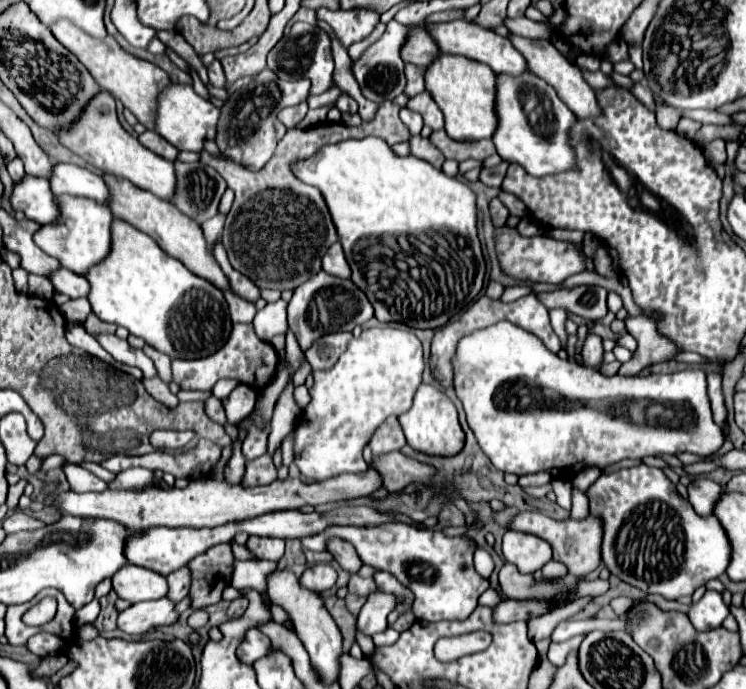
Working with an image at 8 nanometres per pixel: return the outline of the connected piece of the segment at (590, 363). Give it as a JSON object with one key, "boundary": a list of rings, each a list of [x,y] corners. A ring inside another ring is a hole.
{"boundary":[[[589,335],[585,339],[585,345],[581,349],[581,357],[583,357],[583,365],[597,369],[603,363],[603,345],[601,345],[601,337],[597,335]]]}

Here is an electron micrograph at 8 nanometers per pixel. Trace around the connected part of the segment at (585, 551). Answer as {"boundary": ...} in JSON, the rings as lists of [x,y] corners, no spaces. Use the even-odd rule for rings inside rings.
{"boundary":[[[519,511],[511,519],[509,529],[523,531],[523,533],[533,533],[533,535],[545,539],[553,549],[553,557],[563,561],[567,565],[569,573],[577,573],[579,577],[585,577],[587,573],[591,573],[593,569],[597,569],[601,565],[601,539],[603,539],[601,537],[601,533],[603,533],[601,517],[587,515],[585,519],[569,517],[569,519],[555,521],[541,511]]]}

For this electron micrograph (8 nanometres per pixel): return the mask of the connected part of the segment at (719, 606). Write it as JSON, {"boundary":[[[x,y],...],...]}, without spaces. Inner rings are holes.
{"boundary":[[[707,591],[699,603],[689,609],[689,621],[697,631],[709,631],[721,627],[725,617],[729,615],[729,607],[725,605],[721,593]]]}

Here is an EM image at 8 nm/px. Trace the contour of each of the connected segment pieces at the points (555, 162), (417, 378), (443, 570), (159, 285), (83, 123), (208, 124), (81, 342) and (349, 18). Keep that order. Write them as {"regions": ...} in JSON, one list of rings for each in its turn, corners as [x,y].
{"regions":[[[[525,73],[525,77],[497,75],[497,81],[497,113],[501,125],[493,135],[493,143],[501,159],[521,165],[533,177],[577,169],[577,157],[571,145],[571,129],[577,117],[559,99],[557,91],[533,73]]],[[[371,327],[363,329],[357,339],[351,339],[345,353],[331,369],[313,371],[315,383],[309,389],[311,401],[303,409],[301,421],[293,429],[293,449],[295,465],[301,475],[311,481],[325,481],[341,473],[361,473],[369,465],[363,459],[363,449],[369,445],[375,429],[391,415],[401,415],[409,409],[413,393],[421,383],[421,373],[425,367],[421,341],[409,333],[395,327]]],[[[389,523],[389,525],[381,525],[381,527],[371,526],[331,526],[324,532],[307,536],[301,539],[303,549],[312,551],[326,550],[326,543],[333,537],[345,539],[349,541],[357,555],[363,559],[365,565],[371,565],[379,571],[389,571],[391,575],[395,575],[399,579],[399,583],[403,583],[405,587],[409,587],[415,593],[415,603],[413,603],[413,613],[417,619],[421,621],[443,621],[443,619],[465,619],[469,617],[469,613],[477,607],[477,599],[479,595],[489,589],[489,581],[481,575],[477,575],[477,571],[473,569],[473,551],[475,545],[473,541],[469,541],[467,537],[447,537],[441,531],[435,529],[417,529],[405,523]]],[[[123,219],[113,223],[113,253],[87,273],[91,285],[89,303],[101,321],[125,327],[135,337],[141,337],[147,345],[169,355],[171,359],[199,359],[217,353],[233,331],[229,305],[223,293],[209,281],[193,275],[179,259],[167,255],[147,233],[139,231]]],[[[101,91],[99,97],[93,97],[89,109],[85,111],[85,117],[81,117],[81,121],[77,121],[77,125],[73,125],[69,133],[59,133],[59,139],[65,147],[69,147],[73,153],[83,157],[93,167],[97,167],[101,173],[123,177],[131,181],[135,187],[151,191],[163,201],[171,201],[177,193],[177,175],[175,175],[173,161],[155,155],[147,147],[143,147],[137,141],[137,137],[129,135],[121,127],[115,109],[115,97],[107,91]]],[[[173,83],[169,89],[165,89],[165,95],[159,97],[157,113],[159,115],[157,115],[155,131],[181,151],[201,151],[203,141],[207,139],[215,141],[217,137],[217,119],[221,111],[211,101],[205,101],[203,97],[199,97],[189,85]]],[[[69,323],[69,325],[67,325],[67,341],[69,341],[73,347],[79,347],[79,349],[87,351],[89,355],[93,355],[93,357],[97,357],[97,359],[101,359],[101,361],[113,365],[115,369],[121,369],[121,371],[125,371],[125,373],[137,377],[137,379],[143,379],[143,375],[141,375],[141,371],[139,371],[137,367],[129,367],[129,365],[123,365],[123,363],[117,363],[117,361],[99,345],[99,341],[97,341],[95,337],[91,337],[81,325],[77,325],[77,323]]],[[[327,7],[317,9],[317,19],[325,21],[333,33],[335,39],[347,49],[349,45],[365,39],[375,25],[379,23],[379,15],[375,11],[367,9],[351,9],[351,11],[331,11]]]]}

